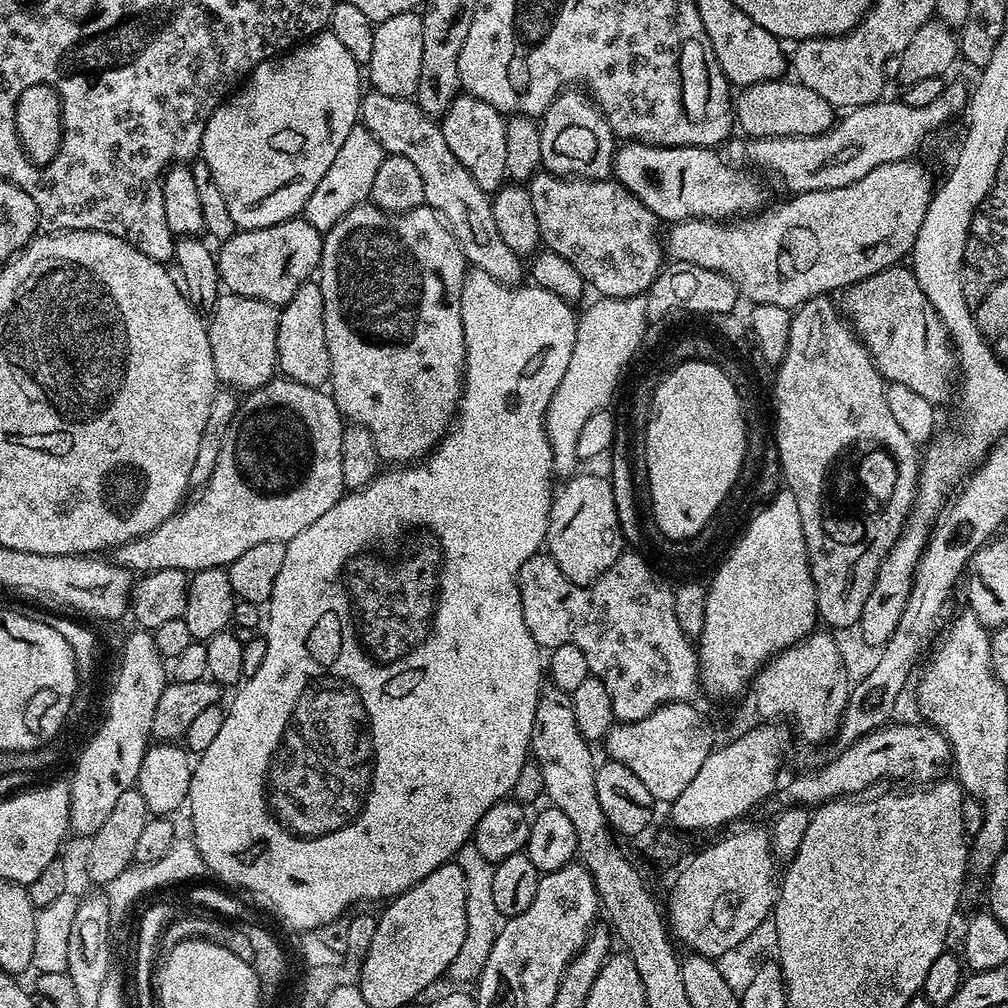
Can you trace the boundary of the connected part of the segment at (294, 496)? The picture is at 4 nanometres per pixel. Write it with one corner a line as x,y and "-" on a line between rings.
273,378
266,386
243,397
234,425
234,439
223,450
210,482
193,504
185,503
162,526
150,534
121,544
115,549
115,563
131,568
133,573
147,574
163,568
186,573
232,564
246,550
261,542
293,540
306,526
318,522
330,506
345,495
342,478
342,434
346,421
327,391
304,386
287,378

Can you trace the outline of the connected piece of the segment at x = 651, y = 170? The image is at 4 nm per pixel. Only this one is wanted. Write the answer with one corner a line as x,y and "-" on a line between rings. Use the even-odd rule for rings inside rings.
624,142
617,147
615,179
630,190
656,215
657,221
731,221
745,214
756,214
765,207
764,188
743,167
728,168
711,148
658,148
639,142

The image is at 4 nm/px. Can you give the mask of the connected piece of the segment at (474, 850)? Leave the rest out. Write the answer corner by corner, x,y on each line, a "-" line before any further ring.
474,842
462,845
456,852
454,862
462,870
466,881
466,930
465,941
458,950
455,962
451,964
449,977
460,982
473,983
479,979
481,970
484,969
486,958
489,957
496,935
500,932
504,917
498,910
494,901
494,868
493,861
484,858

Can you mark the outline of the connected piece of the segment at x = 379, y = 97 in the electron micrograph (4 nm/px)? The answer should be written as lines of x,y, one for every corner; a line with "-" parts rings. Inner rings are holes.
375,90
363,93
359,119
363,127
369,128
378,138
387,155
410,158
410,162
418,166
418,174
422,174
424,204
440,213
454,234
465,261
472,268
486,270
486,274
498,282
519,285
523,281
520,279
526,276
525,261
514,254
514,250
506,246
502,234
498,234
492,196
484,192
482,186
478,186
478,182
470,176
470,170
454,156
450,146
446,146
446,138
439,123
424,113
415,99
387,96

